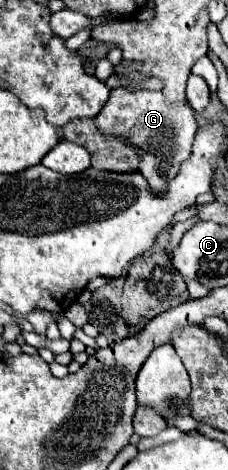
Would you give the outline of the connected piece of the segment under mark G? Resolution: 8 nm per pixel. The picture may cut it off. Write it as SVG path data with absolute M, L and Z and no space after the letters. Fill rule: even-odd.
M118 87L110 91L104 109L96 115L96 127L100 133L132 145L140 157L140 173L148 179L150 187L162 191L164 185L178 175L180 163L190 157L198 123L188 101L170 103L162 91L140 87L130 91L128 87Z

